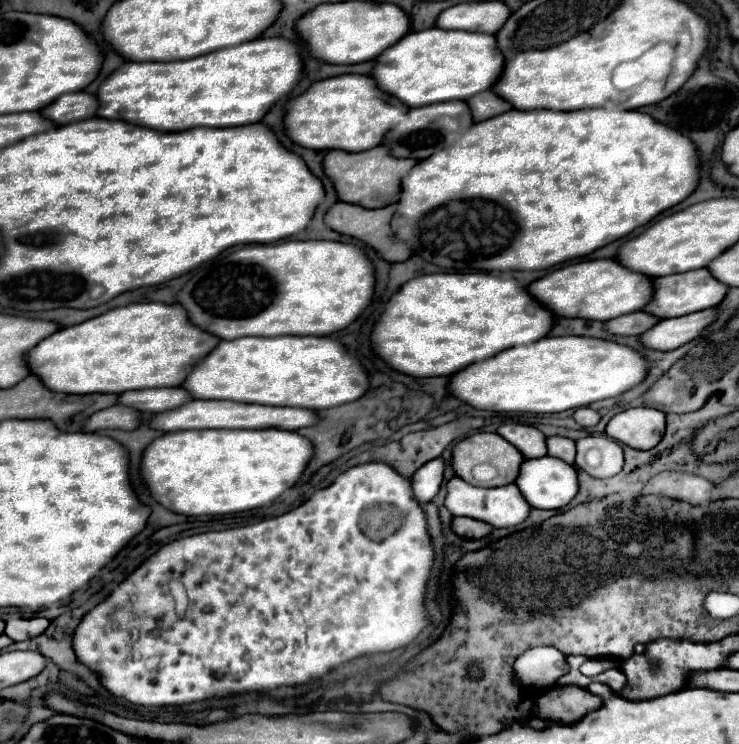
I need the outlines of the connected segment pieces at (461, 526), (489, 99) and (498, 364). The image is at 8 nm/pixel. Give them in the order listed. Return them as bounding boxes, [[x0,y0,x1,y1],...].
[[451,518,491,538],[467,90,513,122],[449,336,651,414]]

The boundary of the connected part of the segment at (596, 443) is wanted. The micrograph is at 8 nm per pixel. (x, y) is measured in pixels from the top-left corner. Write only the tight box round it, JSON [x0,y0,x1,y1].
[575,436,623,478]

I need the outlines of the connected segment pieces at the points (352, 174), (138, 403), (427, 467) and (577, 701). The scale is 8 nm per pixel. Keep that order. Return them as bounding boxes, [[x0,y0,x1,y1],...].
[[325,146,419,208],[119,388,191,412],[411,458,443,504],[535,686,601,724]]

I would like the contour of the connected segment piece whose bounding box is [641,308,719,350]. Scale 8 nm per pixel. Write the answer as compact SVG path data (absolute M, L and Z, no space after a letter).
M709 308L701 312L693 312L679 318L667 318L661 320L657 326L641 334L641 340L645 346L653 350L673 350L679 348L693 338L697 338L707 326L711 326L717 318L719 308Z

